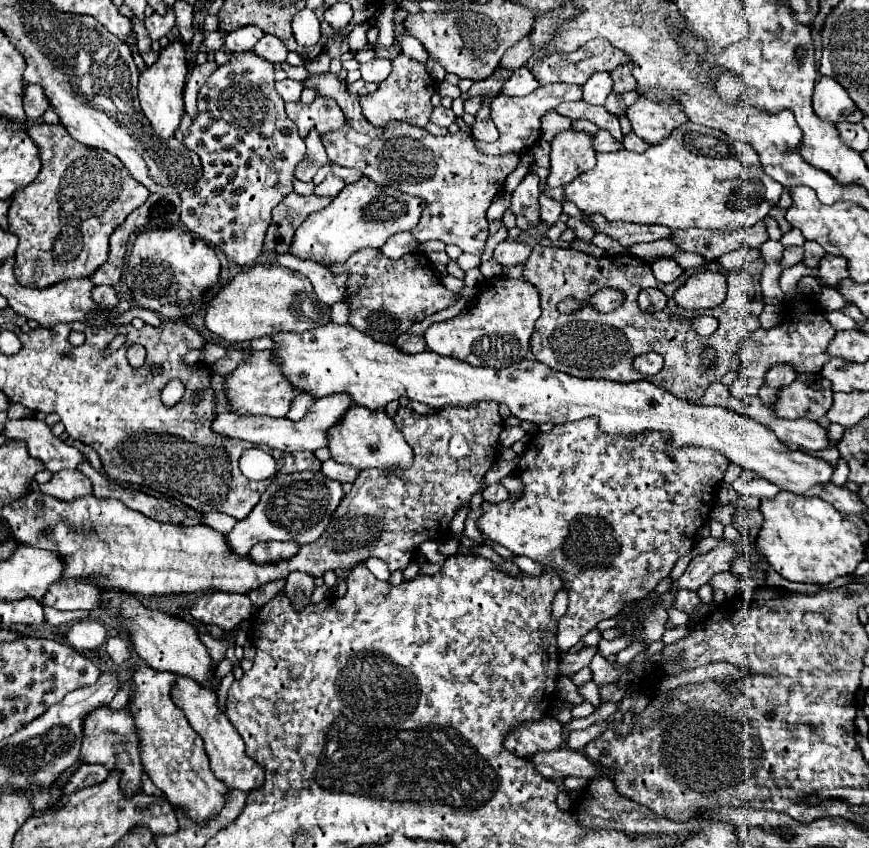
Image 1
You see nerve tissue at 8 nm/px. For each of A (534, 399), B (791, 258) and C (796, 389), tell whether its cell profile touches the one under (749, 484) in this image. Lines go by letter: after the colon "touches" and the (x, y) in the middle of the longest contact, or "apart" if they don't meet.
A: touches (763, 477)
B: apart
C: apart

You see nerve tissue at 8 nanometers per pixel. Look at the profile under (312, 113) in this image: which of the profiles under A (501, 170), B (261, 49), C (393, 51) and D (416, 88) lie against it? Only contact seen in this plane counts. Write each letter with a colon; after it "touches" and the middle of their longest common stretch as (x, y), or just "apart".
A: touches (337, 104)
B: apart
C: apart
D: apart

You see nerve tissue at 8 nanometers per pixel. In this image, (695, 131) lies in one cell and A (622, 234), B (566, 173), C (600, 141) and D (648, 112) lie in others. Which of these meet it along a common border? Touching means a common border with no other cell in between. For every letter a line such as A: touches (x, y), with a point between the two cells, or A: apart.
A: touches (631, 221)
B: touches (583, 172)
C: touches (610, 151)
D: touches (669, 133)

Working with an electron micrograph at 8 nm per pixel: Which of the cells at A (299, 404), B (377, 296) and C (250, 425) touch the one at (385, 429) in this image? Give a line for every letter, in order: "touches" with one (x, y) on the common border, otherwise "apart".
A: apart
B: apart
C: touches (337, 424)

